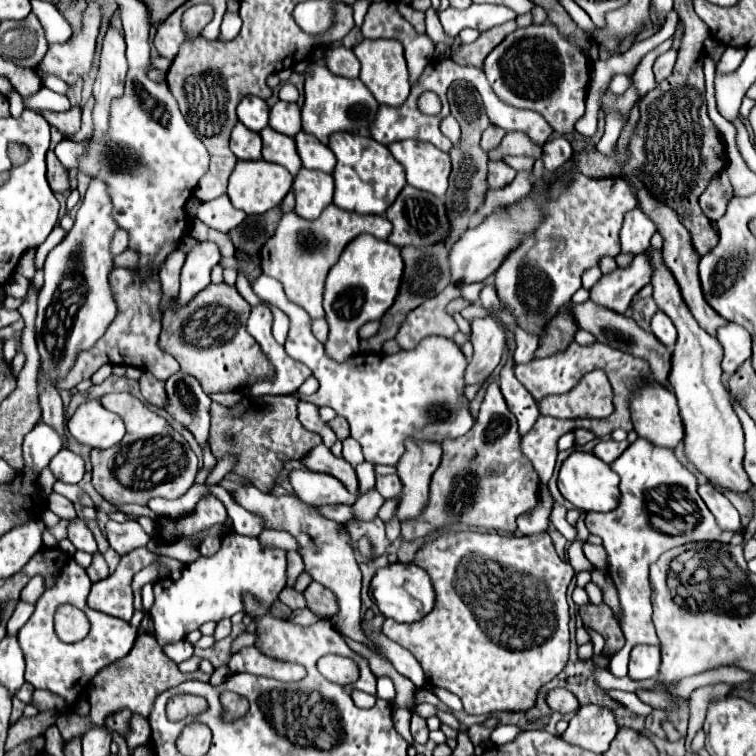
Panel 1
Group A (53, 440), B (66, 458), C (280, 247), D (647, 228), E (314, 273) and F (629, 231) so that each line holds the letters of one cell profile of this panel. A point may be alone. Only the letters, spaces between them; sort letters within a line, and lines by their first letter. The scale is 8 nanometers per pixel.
A
B
C E
D F

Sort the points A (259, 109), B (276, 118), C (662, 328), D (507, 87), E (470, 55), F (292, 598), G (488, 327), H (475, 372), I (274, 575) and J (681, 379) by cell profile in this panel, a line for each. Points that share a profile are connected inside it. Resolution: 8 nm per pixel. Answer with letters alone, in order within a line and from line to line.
A
B
C
D
E
F
G H
I
J

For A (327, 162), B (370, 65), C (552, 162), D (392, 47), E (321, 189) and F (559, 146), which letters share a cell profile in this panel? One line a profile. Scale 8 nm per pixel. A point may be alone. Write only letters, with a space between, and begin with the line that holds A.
A
B D
C F
E

